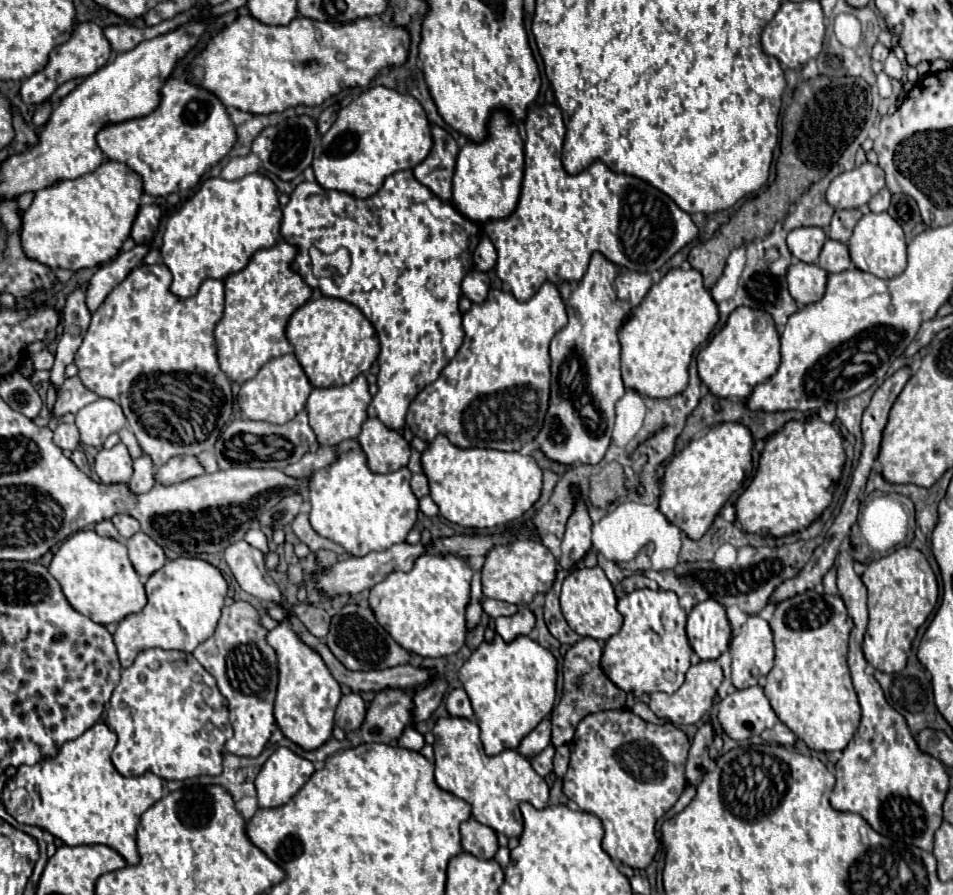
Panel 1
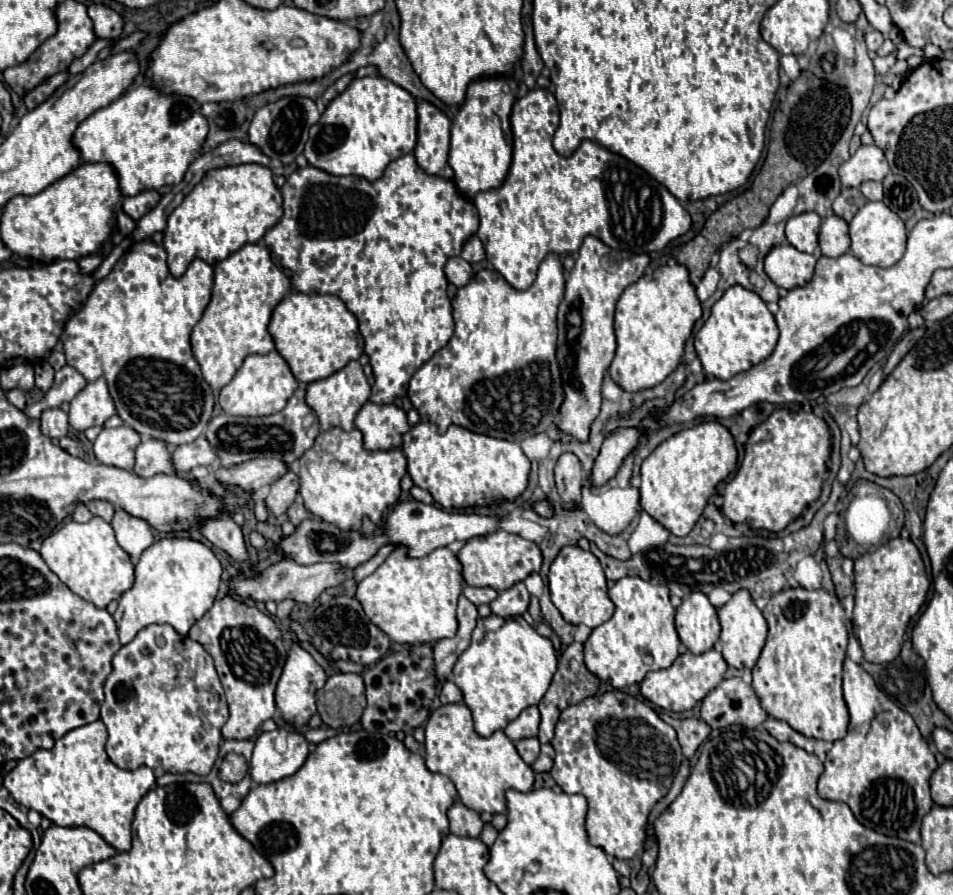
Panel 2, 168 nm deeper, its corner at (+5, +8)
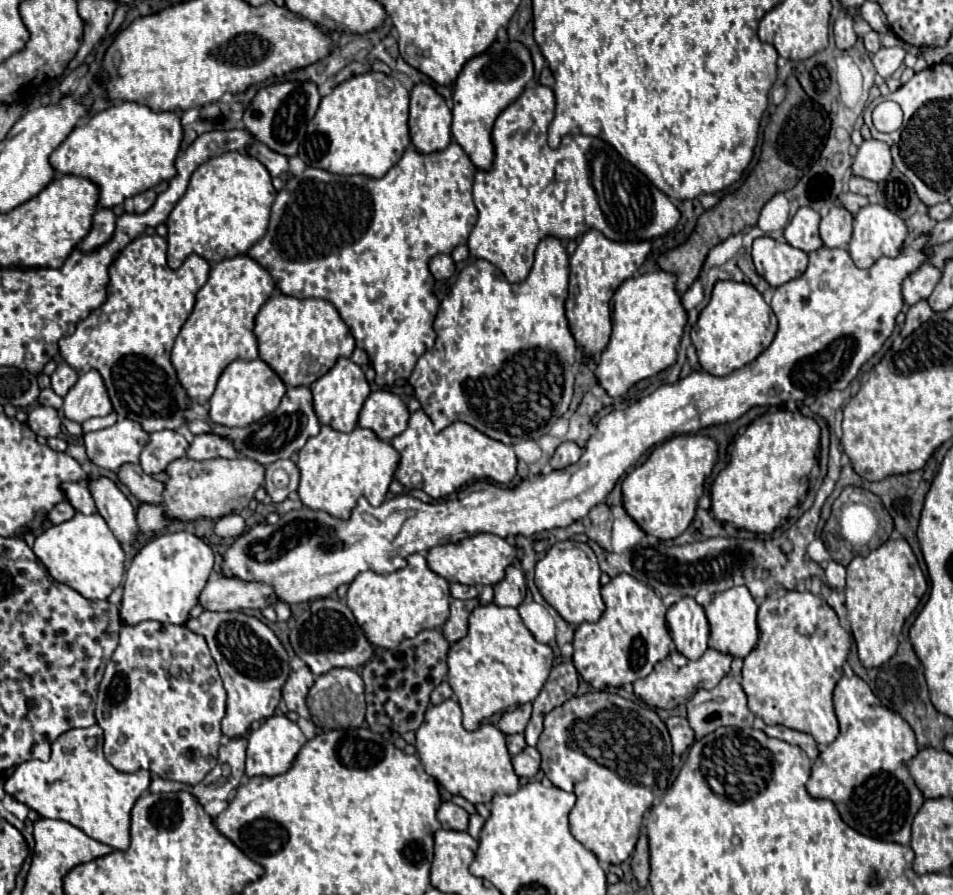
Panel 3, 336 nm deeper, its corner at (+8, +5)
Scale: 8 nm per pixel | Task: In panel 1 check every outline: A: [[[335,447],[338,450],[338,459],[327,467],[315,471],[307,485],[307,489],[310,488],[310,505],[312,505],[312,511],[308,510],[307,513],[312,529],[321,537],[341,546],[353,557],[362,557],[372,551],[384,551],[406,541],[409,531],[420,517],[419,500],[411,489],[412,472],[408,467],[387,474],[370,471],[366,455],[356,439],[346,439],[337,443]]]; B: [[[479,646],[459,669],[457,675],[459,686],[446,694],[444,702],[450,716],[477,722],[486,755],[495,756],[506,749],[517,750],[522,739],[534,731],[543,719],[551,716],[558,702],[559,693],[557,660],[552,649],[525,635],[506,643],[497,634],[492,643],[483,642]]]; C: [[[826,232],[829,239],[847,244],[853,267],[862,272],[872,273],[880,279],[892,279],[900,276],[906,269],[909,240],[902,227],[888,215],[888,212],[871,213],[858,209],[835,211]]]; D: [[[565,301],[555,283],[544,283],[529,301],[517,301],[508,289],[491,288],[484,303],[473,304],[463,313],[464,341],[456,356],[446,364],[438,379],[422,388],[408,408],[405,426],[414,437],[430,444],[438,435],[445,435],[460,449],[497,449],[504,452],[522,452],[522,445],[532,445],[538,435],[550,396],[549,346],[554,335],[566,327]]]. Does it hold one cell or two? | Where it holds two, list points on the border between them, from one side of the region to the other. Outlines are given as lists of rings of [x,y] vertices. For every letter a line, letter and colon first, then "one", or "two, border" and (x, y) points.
A: one
B: two, border (459, 685), (469, 698), (473, 715), (477, 721)
C: two, border (863, 211), (853, 226), (847, 244)
D: one

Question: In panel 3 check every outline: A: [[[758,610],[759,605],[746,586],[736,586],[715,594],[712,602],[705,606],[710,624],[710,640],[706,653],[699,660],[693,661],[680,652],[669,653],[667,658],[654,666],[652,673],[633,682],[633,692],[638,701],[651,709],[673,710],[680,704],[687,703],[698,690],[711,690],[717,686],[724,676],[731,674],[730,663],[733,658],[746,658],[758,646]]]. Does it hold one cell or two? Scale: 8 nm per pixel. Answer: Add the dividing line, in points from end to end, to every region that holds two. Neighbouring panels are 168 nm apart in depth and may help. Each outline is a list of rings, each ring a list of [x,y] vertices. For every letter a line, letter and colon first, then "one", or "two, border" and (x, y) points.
A: two, border (709, 647), (723, 653), (728, 653), (733, 657)

